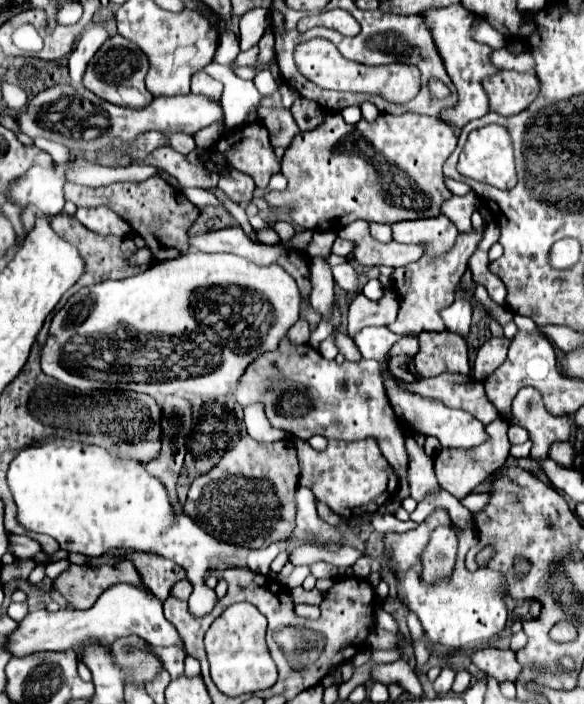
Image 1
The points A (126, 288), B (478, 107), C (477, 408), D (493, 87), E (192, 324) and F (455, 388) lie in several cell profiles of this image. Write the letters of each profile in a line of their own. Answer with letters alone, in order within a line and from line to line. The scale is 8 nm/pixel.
A E
B
C F
D

